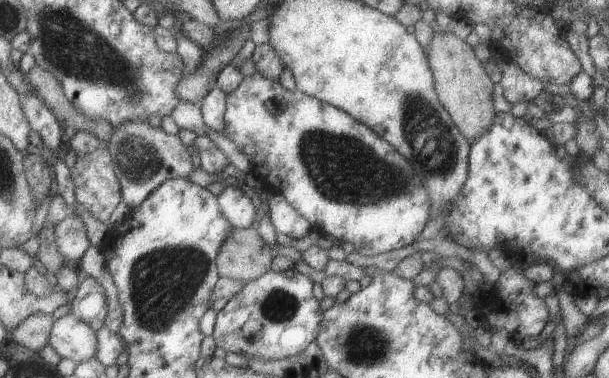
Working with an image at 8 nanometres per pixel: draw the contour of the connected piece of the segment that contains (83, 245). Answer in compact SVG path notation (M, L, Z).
M74 213L56 226L55 234L59 250L67 262L78 264L92 246L85 220Z

